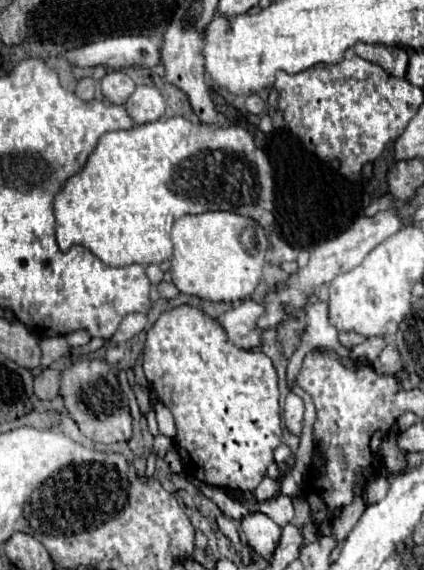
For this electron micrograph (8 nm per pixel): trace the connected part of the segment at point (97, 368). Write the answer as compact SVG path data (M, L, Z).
M82 359L62 373L60 395L64 397L70 417L78 423L80 431L94 443L128 441L132 435L132 419L128 399L118 383L112 367L102 359Z

